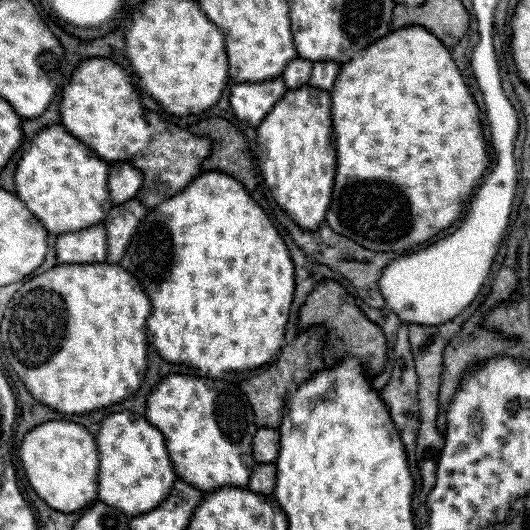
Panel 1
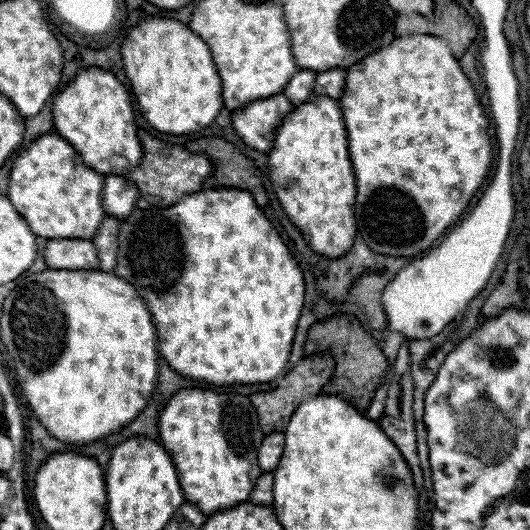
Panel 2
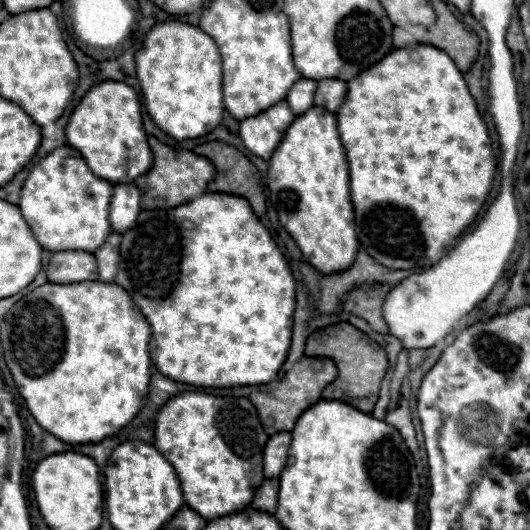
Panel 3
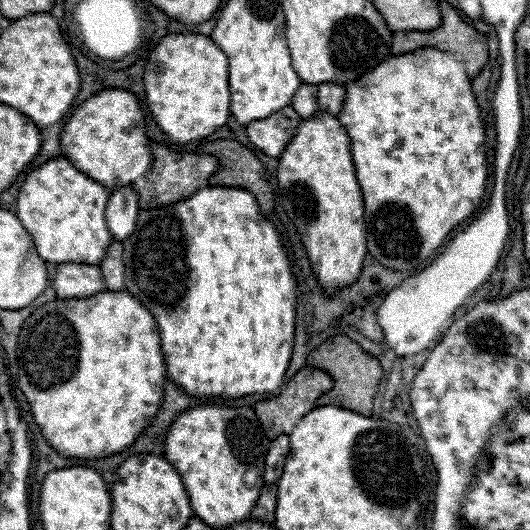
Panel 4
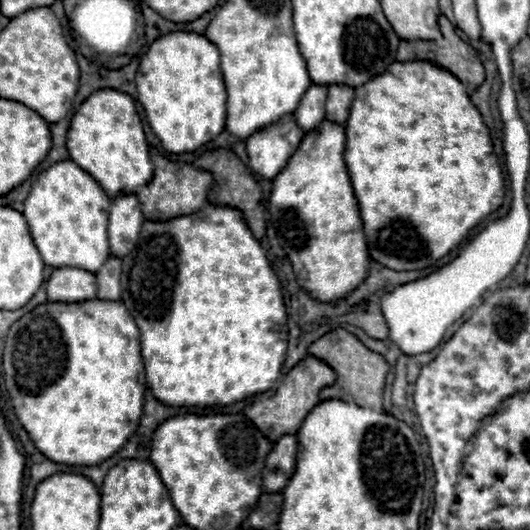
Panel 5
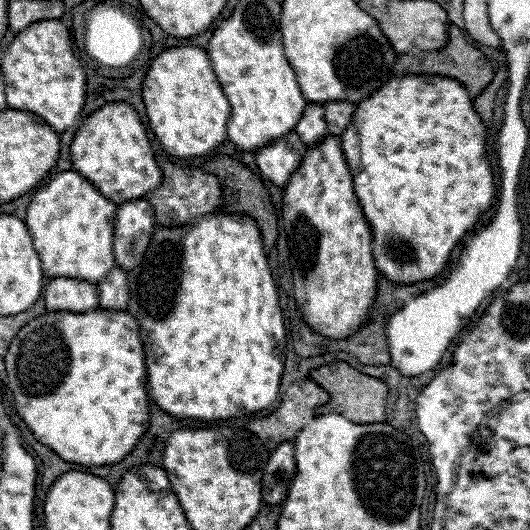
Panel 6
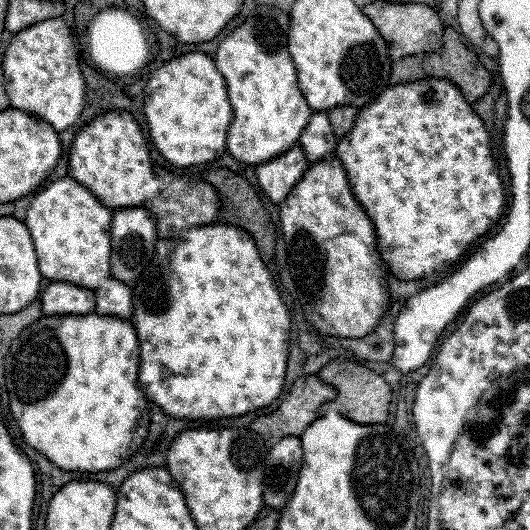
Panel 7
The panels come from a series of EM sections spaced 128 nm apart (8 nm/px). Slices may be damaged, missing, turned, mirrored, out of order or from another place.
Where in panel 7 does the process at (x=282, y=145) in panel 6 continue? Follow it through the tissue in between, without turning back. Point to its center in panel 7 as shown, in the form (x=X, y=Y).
(x=277, y=178)

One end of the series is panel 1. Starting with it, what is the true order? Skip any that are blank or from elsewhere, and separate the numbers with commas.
1, 2, 3, 4, 5, 6, 7

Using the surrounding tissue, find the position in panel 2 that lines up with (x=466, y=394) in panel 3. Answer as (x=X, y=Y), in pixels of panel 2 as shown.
(x=472, y=397)

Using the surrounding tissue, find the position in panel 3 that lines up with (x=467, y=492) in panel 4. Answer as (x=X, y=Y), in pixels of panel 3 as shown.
(x=461, y=493)

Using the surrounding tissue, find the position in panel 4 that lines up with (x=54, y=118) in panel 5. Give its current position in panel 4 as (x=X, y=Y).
(x=51, y=125)

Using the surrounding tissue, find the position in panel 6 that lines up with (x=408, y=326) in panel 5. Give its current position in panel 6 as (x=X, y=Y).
(x=409, y=343)

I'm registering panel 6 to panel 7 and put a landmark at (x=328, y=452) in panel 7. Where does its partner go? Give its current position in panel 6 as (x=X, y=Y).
(x=327, y=456)

